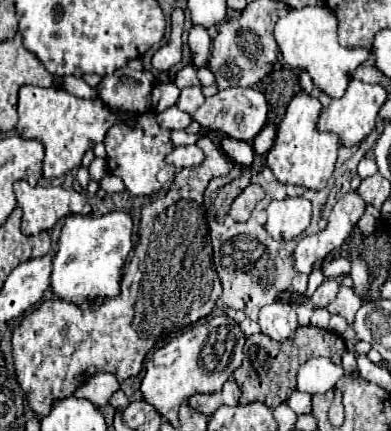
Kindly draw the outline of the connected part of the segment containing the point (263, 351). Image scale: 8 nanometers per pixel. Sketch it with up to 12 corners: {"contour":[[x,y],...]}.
{"contour":[[298,326],[276,342],[248,336],[234,380],[240,404],[276,408],[314,356],[334,364],[346,350],[338,334]]}

